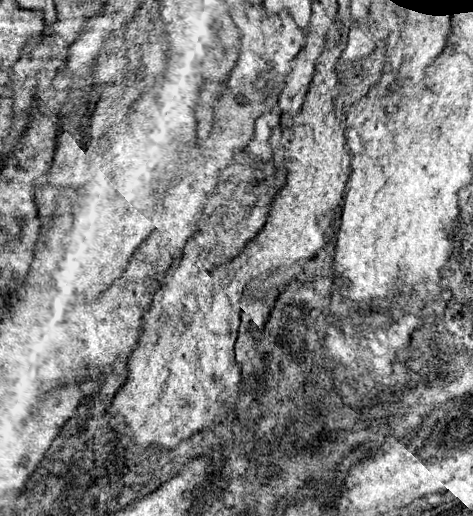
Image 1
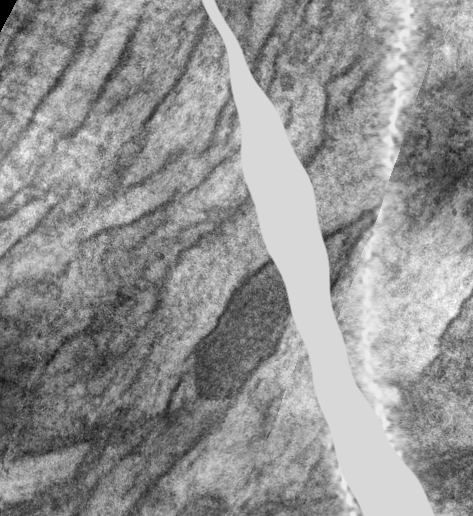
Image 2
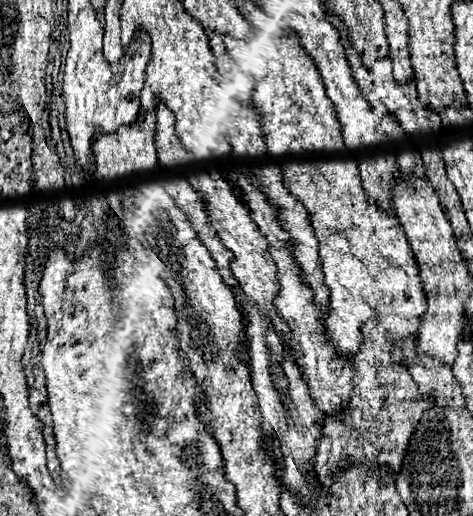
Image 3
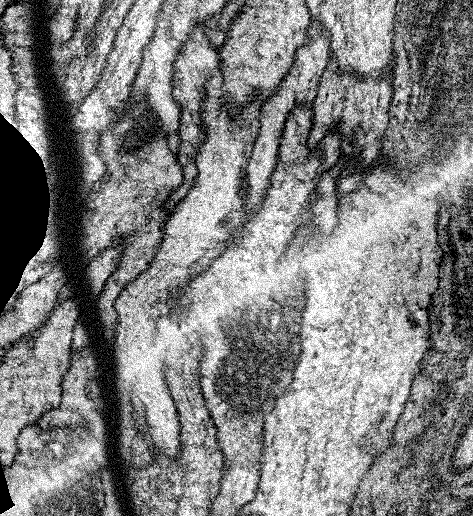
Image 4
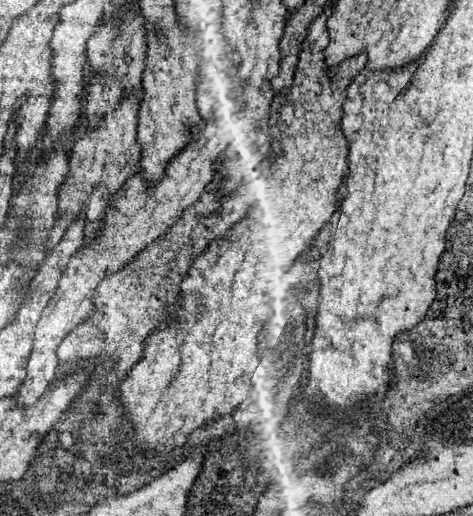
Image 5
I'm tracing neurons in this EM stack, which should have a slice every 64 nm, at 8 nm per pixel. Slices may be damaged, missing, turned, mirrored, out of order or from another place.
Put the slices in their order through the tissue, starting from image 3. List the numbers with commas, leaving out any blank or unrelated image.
3, 4, 2, 5, 1

